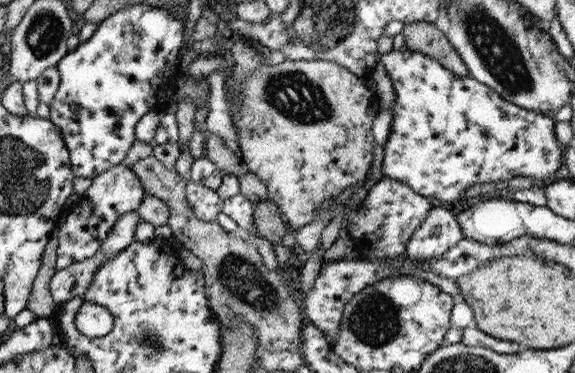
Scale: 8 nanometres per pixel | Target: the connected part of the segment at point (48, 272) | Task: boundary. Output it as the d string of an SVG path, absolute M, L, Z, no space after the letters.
M53 233L49 237L41 255L41 266L34 277L32 290L30 290L29 294L29 312L32 312L38 318L50 318L52 310L56 306L48 288L50 277L56 272L54 270L56 248L57 238Z

